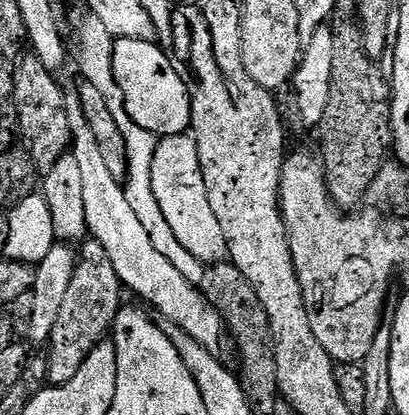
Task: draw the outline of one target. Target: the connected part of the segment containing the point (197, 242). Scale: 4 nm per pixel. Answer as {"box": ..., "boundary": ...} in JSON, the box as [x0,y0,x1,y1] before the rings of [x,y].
{"box":[151,133,229,266],"boundary":[[[189,133],[171,135],[158,140],[155,147],[155,155],[151,159],[151,187],[155,190],[155,199],[159,202],[159,208],[167,218],[171,226],[171,232],[175,239],[199,259],[202,266],[218,265],[220,261],[229,260],[229,248],[227,239],[223,239],[223,227],[219,227],[219,219],[215,219],[215,211],[211,211],[211,203],[207,203],[207,183],[203,183],[203,171],[199,163],[199,147],[195,139]]]}

